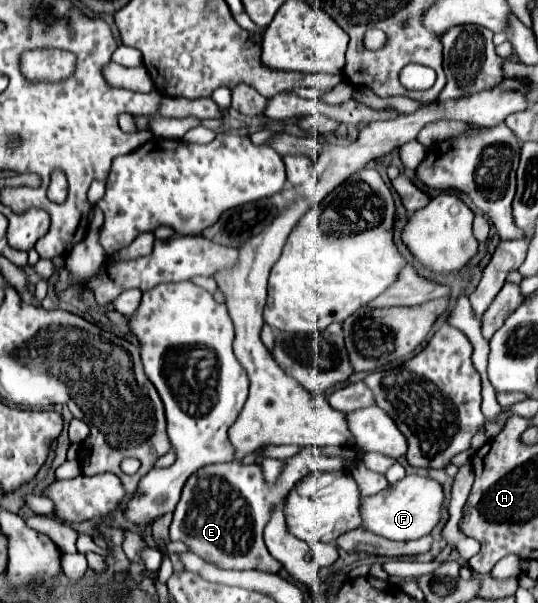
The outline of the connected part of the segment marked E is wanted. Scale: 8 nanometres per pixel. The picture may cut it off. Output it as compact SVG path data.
M302 448L302 452L284 460L284 474L280 474L280 482L276 482L276 486L268 486L268 482L264 482L260 464L224 462L202 466L184 484L182 498L170 524L170 540L184 542L194 554L222 568L276 574L282 564L270 556L262 540L272 506L276 506L276 502L280 502L284 494L288 494L294 484L310 472L348 472L350 466L352 464L348 460L324 456L318 448Z

